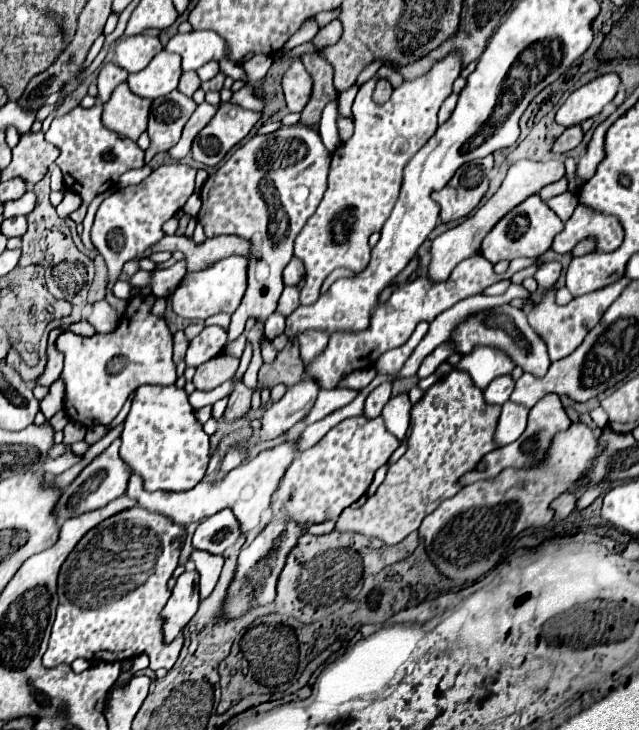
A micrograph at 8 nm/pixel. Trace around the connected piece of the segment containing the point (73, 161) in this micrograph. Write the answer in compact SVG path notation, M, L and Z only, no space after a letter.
M96 103L90 109L78 105L68 115L54 119L50 129L46 131L46 139L60 149L56 165L64 173L64 185L82 195L82 205L74 213L70 213L70 219L74 221L82 221L86 217L86 209L92 203L92 199L112 189L122 173L146 165L144 151L136 145L136 141L120 137L110 129L106 129L100 121L100 115L102 115L102 103L100 105Z

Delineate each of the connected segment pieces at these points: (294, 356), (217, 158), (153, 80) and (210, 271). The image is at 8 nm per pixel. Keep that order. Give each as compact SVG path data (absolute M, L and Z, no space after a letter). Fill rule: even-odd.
M290 339L286 347L278 353L274 363L264 363L258 373L258 391L268 387L272 389L278 383L286 383L288 387L296 385L304 377L304 365L298 355L298 341Z
M222 103L210 123L196 135L192 143L192 157L208 167L218 165L224 155L250 133L258 119L260 113L256 111Z
M162 51L142 71L130 73L128 85L132 93L146 99L156 99L174 91L178 87L180 75L180 55Z
M230 255L202 271L188 271L182 283L172 293L172 309L174 309L176 320L177 317L187 320L186 324L178 324L176 321L178 330L184 330L188 325L200 319L208 319L210 315L216 315L220 311L234 313L246 291L246 265L248 265L246 257Z

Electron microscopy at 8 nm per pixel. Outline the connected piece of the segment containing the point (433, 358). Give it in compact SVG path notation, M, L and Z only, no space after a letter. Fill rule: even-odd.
M445 342L439 347L437 347L430 355L428 355L422 362L417 376L419 379L426 378L433 374L437 367L447 358L455 352L455 346L452 342Z

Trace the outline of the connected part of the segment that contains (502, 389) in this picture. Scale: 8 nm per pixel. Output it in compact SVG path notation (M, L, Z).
M500 375L494 381L490 381L490 385L482 391L486 403L492 405L502 405L510 399L510 393L514 391L514 381L510 375Z

